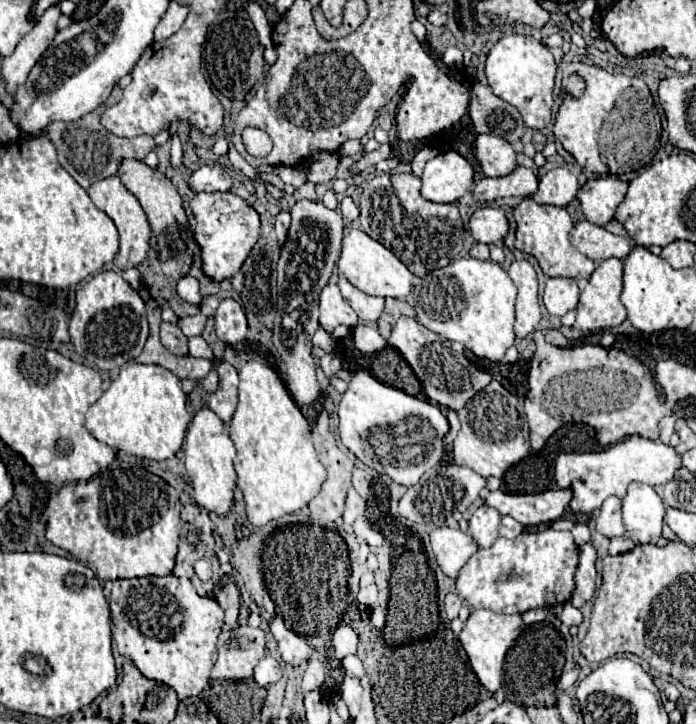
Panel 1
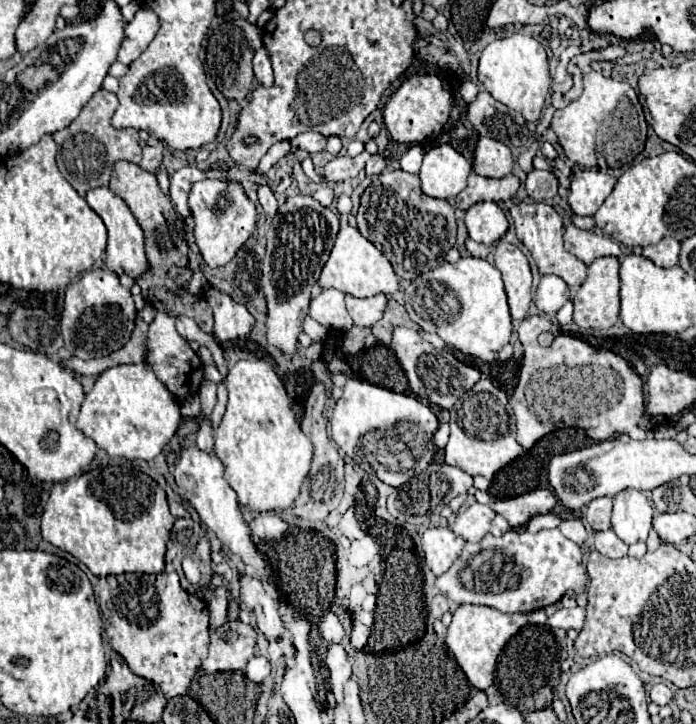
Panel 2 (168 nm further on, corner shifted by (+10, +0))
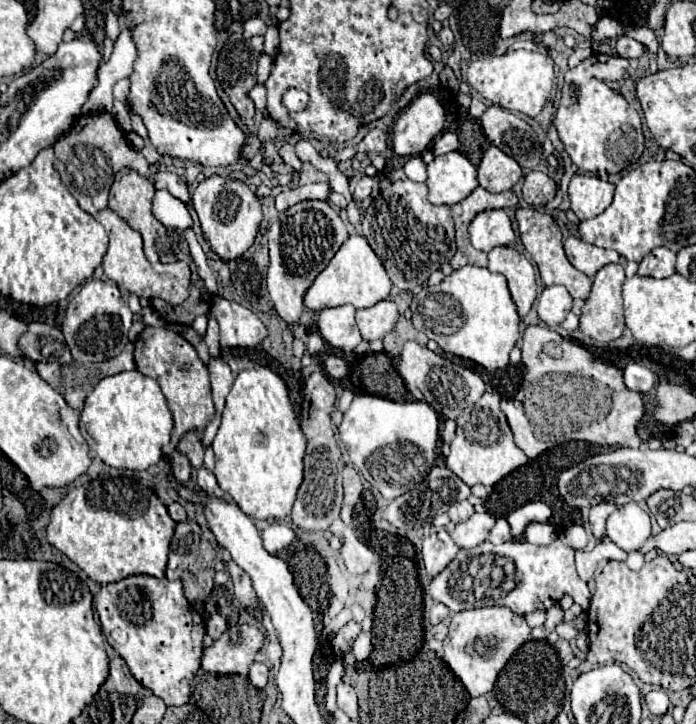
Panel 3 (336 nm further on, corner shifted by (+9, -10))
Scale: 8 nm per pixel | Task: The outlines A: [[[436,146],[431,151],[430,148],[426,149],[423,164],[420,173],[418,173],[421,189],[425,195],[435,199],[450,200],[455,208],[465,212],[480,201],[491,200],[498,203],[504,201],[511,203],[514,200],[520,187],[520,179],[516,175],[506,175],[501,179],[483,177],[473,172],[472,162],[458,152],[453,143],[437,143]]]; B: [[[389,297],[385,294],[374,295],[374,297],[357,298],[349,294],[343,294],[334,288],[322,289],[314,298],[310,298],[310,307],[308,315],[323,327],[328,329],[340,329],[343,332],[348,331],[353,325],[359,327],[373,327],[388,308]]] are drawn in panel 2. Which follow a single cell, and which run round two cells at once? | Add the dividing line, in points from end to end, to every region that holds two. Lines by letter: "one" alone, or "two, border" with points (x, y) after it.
A: two, border (472, 170), (467, 178), (466, 185), (452, 201)
B: two, border (346, 294), (343, 297), (345, 308), (354, 324)

